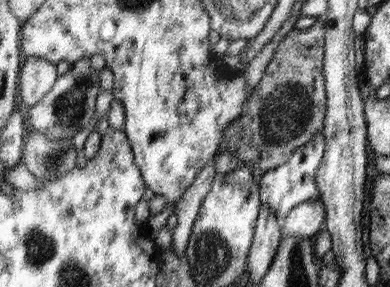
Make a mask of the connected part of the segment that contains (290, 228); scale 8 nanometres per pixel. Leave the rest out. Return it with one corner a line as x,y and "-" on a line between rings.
321,199
296,206
286,217
283,238
313,239
325,224
324,203

